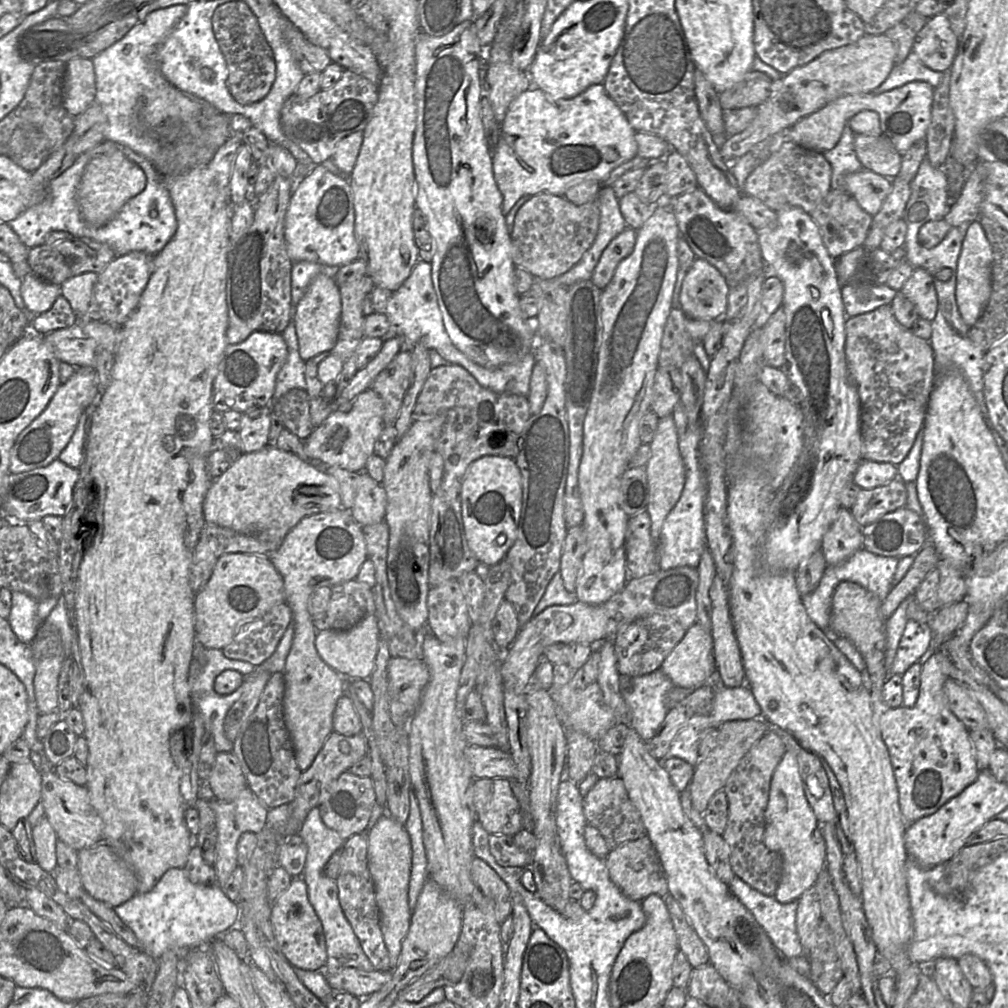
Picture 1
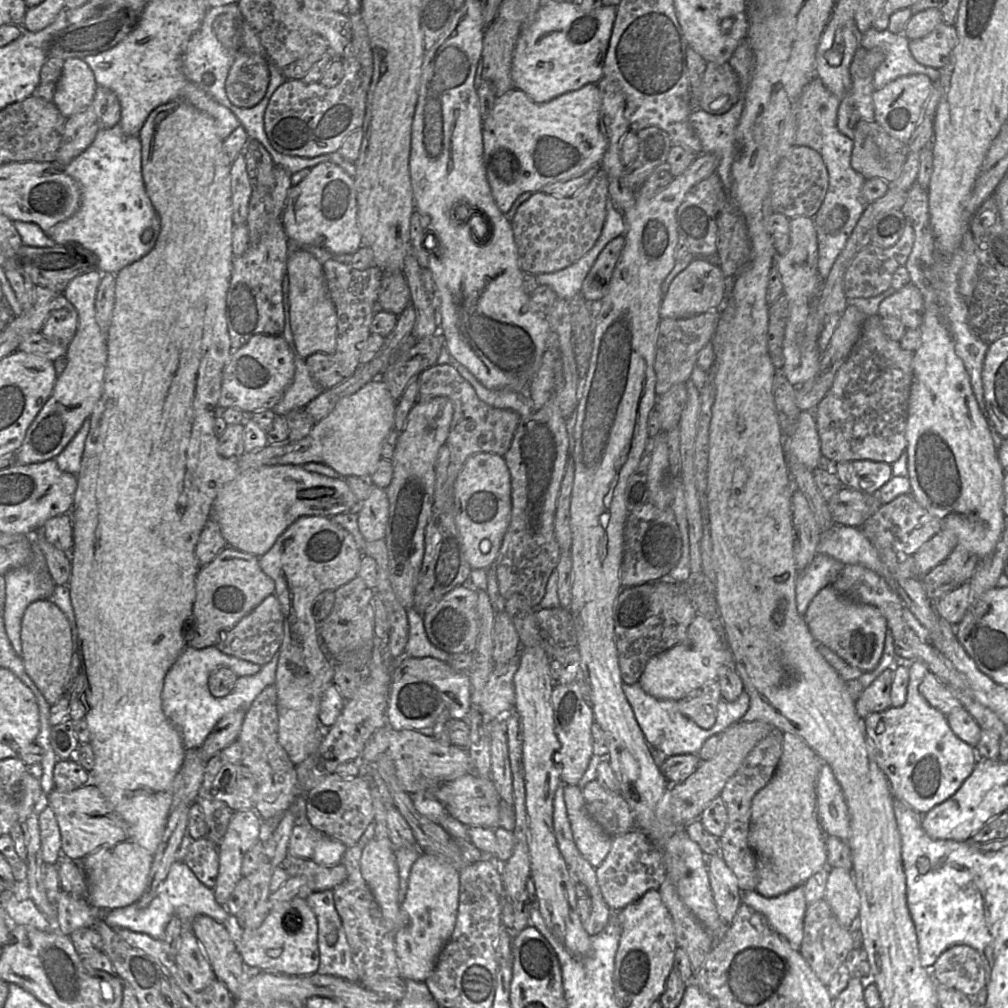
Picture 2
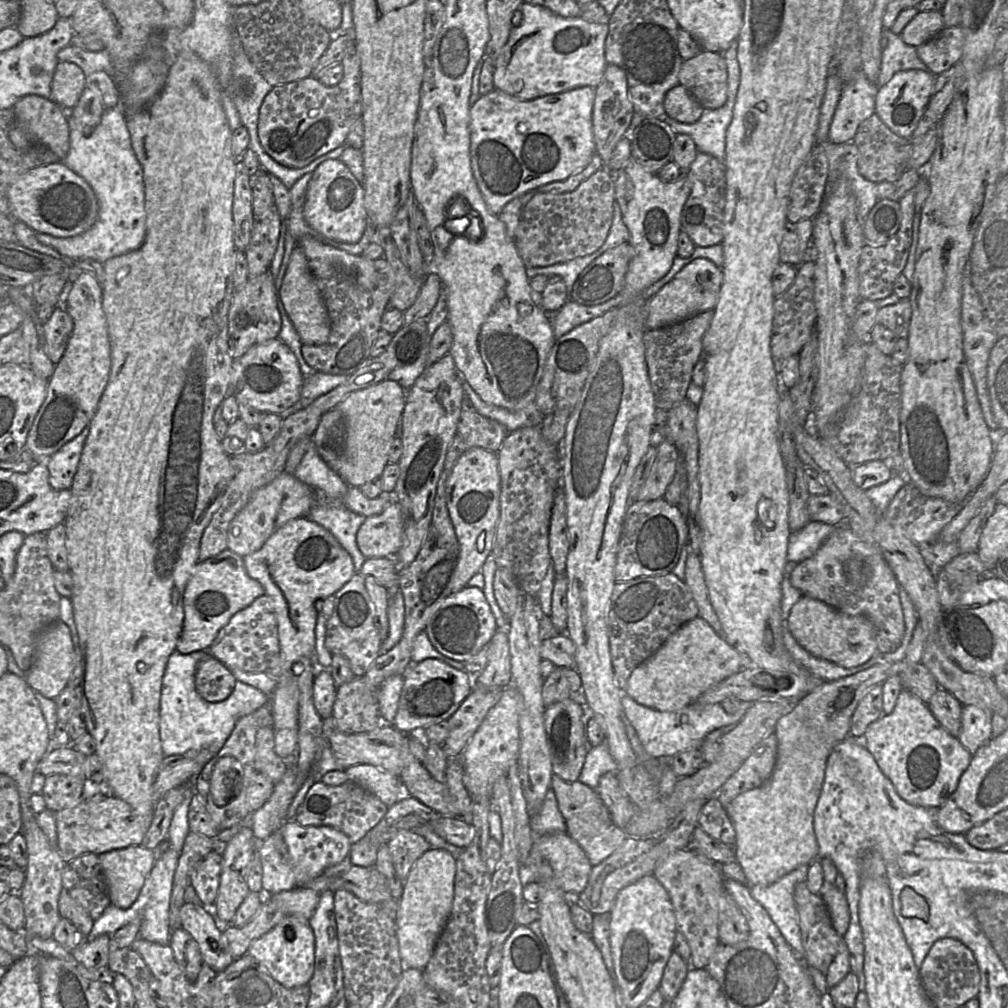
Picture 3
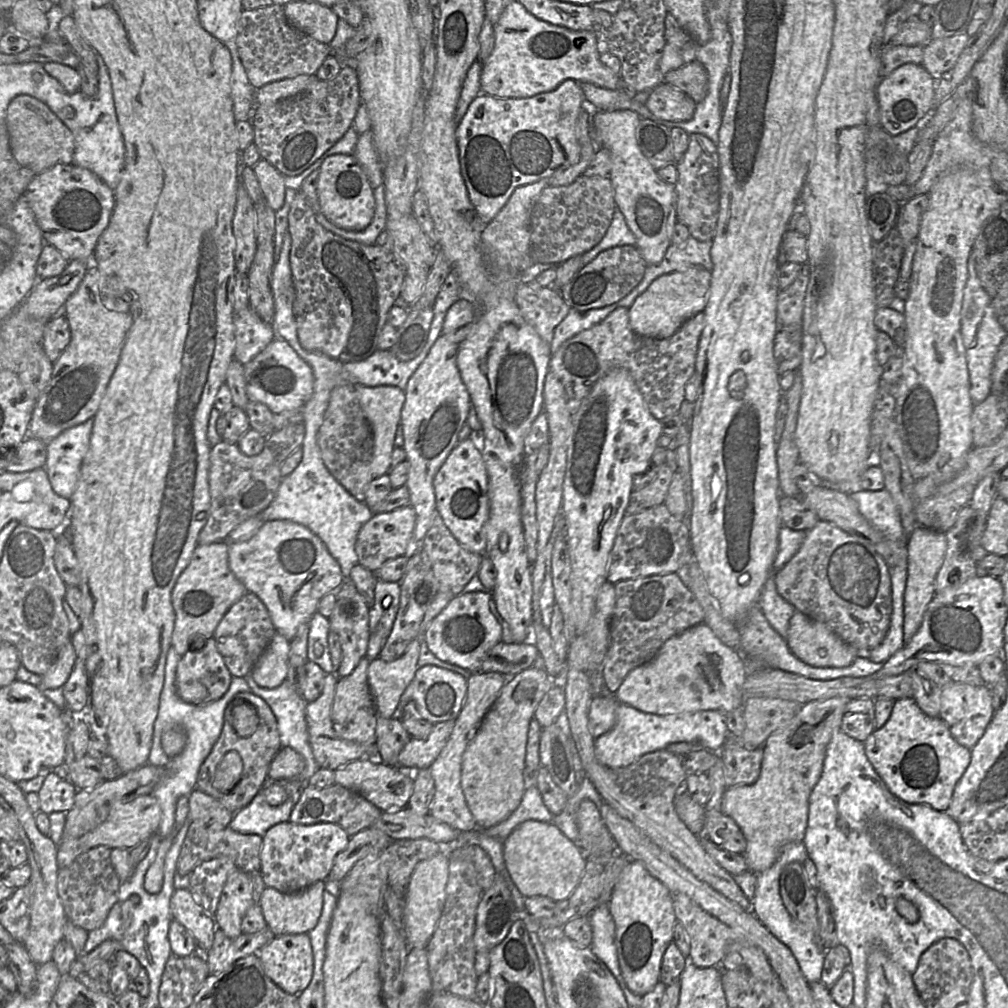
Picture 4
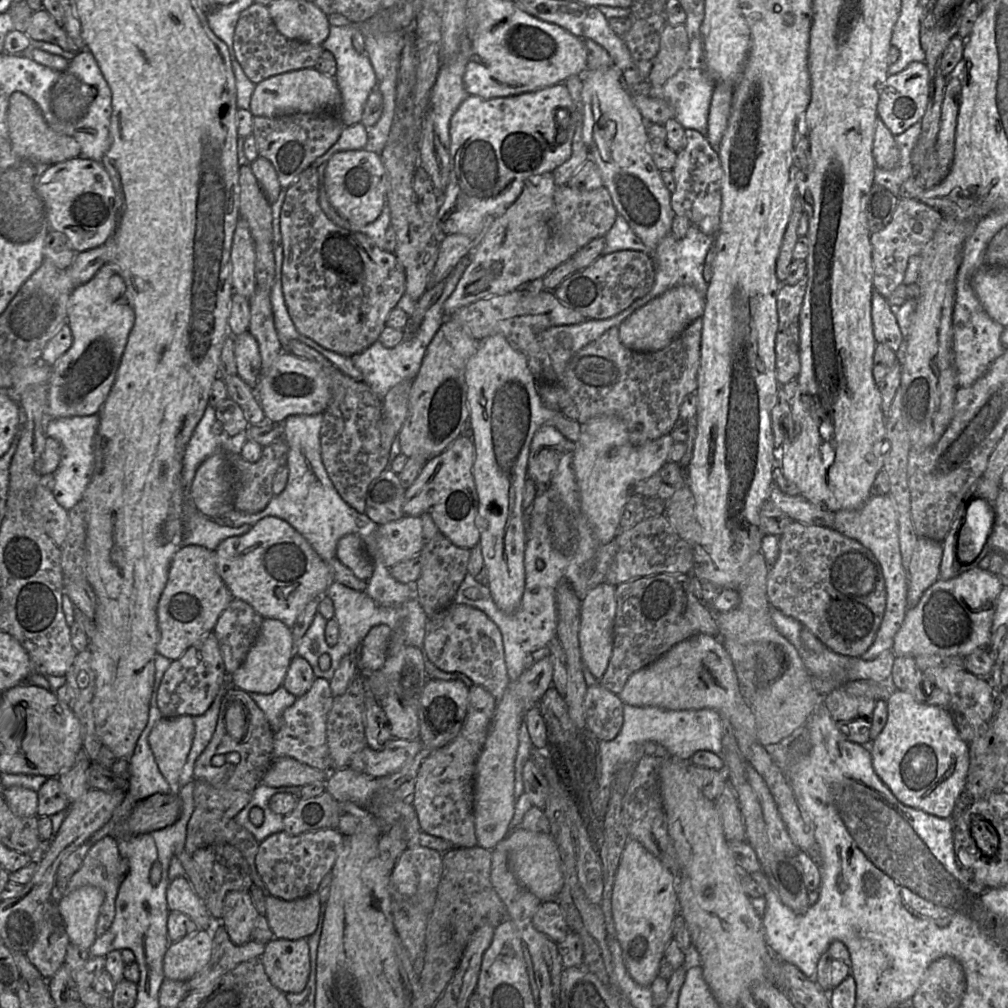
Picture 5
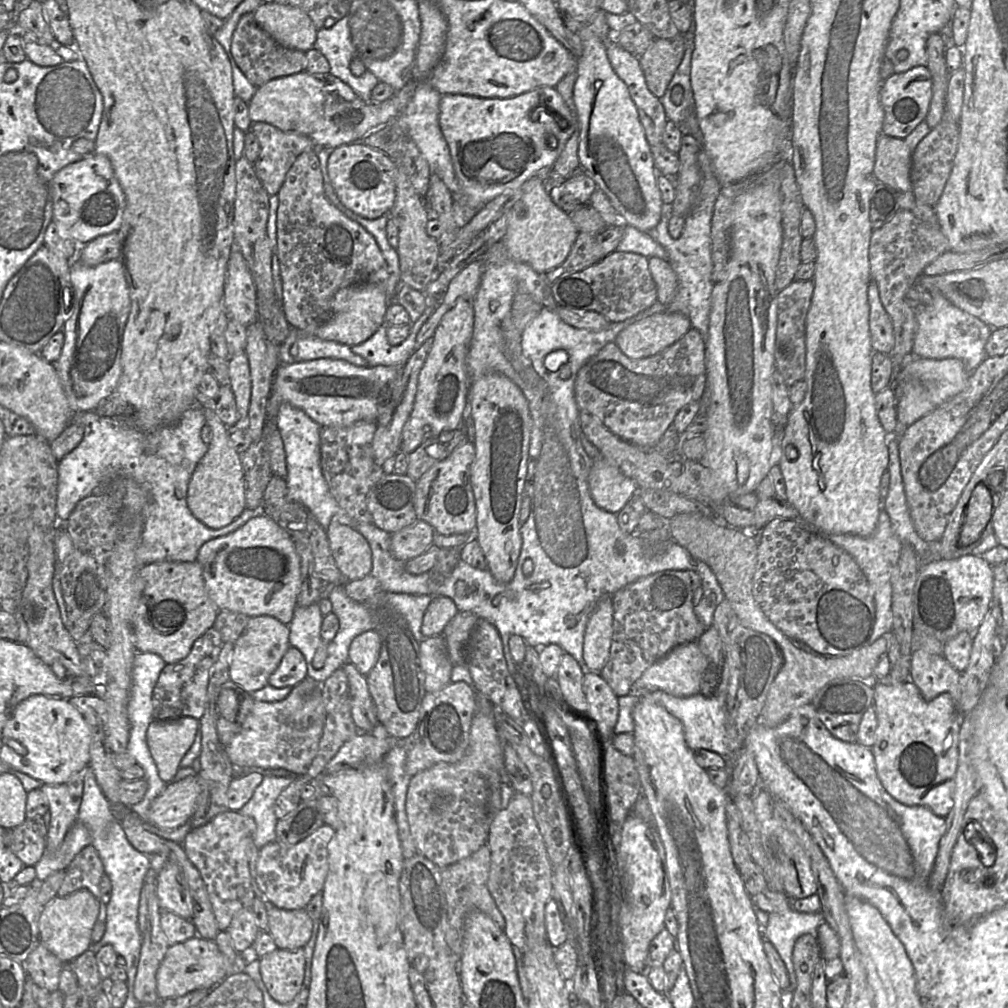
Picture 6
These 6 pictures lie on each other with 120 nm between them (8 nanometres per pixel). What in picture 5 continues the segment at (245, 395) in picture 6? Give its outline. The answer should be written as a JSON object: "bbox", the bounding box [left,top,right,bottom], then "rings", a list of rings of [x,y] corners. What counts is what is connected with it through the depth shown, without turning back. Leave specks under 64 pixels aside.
{"bbox":[234,330,261,388],"rings":[[[249,330],[234,337],[234,351],[237,376],[249,387],[255,388],[259,381],[261,355],[257,340]]]}

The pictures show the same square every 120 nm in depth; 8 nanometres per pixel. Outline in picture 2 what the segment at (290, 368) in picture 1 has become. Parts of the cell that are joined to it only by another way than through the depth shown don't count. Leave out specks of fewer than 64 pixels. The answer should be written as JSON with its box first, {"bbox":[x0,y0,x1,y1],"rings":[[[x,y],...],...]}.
{"bbox":[272,353,324,415],"rings":[[[294,353],[295,373],[290,386],[281,400],[272,408],[276,415],[286,415],[292,410],[304,408],[309,402],[324,392],[313,379],[310,371],[299,353]]]}

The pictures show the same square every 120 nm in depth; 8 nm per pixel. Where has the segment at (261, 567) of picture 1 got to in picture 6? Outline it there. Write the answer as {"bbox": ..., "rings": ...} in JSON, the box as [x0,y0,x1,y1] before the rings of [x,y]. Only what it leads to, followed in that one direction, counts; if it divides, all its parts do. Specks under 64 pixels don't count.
{"bbox":[134,561,220,664],"rings":[[[162,561],[143,565],[139,571],[145,587],[134,614],[134,636],[137,652],[152,652],[163,658],[167,664],[184,659],[194,642],[213,627],[220,611],[210,597],[203,577],[203,569],[195,561]]]}

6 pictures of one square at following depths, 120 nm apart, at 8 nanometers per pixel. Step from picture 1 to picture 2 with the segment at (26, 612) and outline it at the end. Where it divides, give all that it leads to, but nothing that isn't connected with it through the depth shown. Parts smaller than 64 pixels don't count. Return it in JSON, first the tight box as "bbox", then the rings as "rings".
{"bbox":[2,541,56,656],"rings":[[[35,541],[34,553],[35,559],[30,565],[12,569],[4,574],[6,582],[6,603],[2,617],[11,645],[15,652],[20,656],[22,654],[21,625],[27,607],[36,600],[49,600],[53,595],[56,586],[44,554]]]}

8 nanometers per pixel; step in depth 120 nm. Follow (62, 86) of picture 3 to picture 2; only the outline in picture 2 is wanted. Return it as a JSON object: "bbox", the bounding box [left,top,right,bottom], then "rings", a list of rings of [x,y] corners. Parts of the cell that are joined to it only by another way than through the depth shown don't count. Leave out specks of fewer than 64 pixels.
{"bbox":[52,58,97,118],"rings":[[[69,58],[64,61],[52,102],[68,118],[92,104],[97,86],[89,65],[81,58]]]}

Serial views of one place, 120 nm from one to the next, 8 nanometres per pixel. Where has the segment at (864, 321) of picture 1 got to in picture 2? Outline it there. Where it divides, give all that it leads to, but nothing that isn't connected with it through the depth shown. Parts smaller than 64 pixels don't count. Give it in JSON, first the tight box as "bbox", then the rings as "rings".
{"bbox":[813,317,914,464],"rings":[[[881,317],[866,318],[860,336],[849,356],[838,370],[832,386],[813,411],[820,440],[821,454],[832,462],[871,460],[893,464],[906,450],[905,429],[908,401],[913,381],[914,352],[901,348],[882,330]]]}

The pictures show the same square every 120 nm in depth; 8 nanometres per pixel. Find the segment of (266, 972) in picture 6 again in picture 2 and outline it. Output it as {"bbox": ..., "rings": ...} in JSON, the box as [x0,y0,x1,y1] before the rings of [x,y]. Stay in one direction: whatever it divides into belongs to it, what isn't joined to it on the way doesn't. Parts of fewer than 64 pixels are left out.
{"bbox":[231,898,318,976],"rings":[[[297,898],[277,903],[258,929],[236,930],[232,927],[231,933],[249,970],[264,970],[289,976],[307,976],[318,971],[318,923],[306,899]]]}

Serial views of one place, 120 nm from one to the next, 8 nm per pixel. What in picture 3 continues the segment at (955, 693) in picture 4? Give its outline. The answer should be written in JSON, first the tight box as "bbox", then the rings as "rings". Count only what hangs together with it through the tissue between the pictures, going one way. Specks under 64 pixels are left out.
{"bbox":[958,705,993,754],"rings":[[[963,705],[958,741],[972,754],[993,738],[992,714],[988,709]]]}

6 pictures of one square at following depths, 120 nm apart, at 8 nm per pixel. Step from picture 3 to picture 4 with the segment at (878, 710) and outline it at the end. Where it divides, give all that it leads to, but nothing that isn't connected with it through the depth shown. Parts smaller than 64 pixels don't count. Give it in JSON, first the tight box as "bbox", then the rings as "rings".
{"bbox":[840,700,875,742],"rings":[[[849,700],[845,706],[840,729],[849,737],[864,742],[875,729],[875,700]]]}

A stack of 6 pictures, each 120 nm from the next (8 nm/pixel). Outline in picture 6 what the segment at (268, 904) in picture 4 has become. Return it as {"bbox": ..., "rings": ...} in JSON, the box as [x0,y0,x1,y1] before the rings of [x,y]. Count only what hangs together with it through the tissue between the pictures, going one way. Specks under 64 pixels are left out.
{"bbox":[266,906,313,950],"rings":[[[273,906],[266,911],[268,932],[277,948],[296,950],[308,943],[312,934],[313,920],[305,909],[285,910]]]}

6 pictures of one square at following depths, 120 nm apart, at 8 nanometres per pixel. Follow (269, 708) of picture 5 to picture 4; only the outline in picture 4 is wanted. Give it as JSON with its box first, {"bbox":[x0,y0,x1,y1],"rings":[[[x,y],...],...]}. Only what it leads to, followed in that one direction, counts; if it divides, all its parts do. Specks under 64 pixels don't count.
{"bbox":[244,673,320,787],"rings":[[[250,673],[244,676],[244,678],[247,681],[251,692],[264,699],[273,711],[277,719],[282,747],[290,747],[301,754],[304,758],[305,767],[301,776],[298,778],[304,787],[310,777],[320,768],[314,758],[313,751],[309,743],[309,734],[305,719],[305,708],[308,702],[302,697],[296,684],[290,683],[290,681],[287,679],[285,679],[279,686],[268,689],[260,687],[254,681]]]}

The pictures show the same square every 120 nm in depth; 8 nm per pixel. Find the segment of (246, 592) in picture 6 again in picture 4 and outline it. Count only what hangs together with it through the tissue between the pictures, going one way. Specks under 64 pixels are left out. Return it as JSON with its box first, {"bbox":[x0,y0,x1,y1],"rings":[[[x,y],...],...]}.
{"bbox":[228,519,346,641],"rings":[[[284,519],[266,521],[247,541],[228,543],[229,566],[248,592],[256,594],[266,605],[276,632],[291,641],[300,624],[309,623],[317,612],[318,603],[328,593],[335,593],[346,580],[337,560],[324,542],[307,527]]]}

